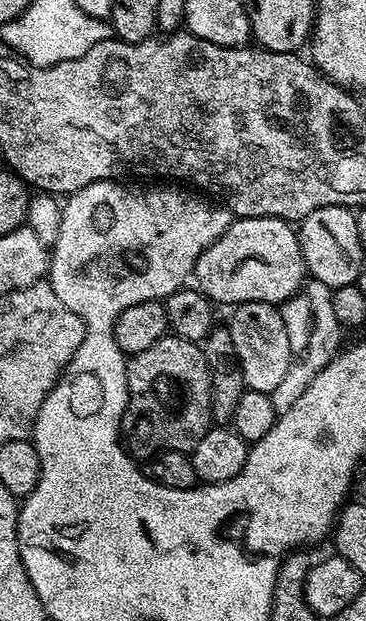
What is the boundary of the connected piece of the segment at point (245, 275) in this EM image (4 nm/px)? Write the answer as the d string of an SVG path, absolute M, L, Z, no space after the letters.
M237 218L204 250L195 265L196 285L214 303L272 302L280 304L297 293L307 278L305 261L301 255L298 231L284 218Z

